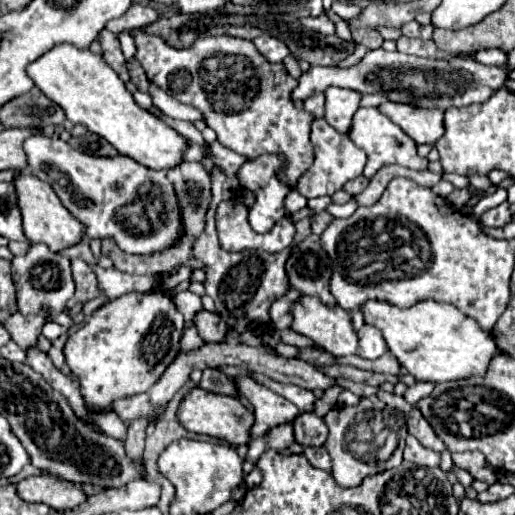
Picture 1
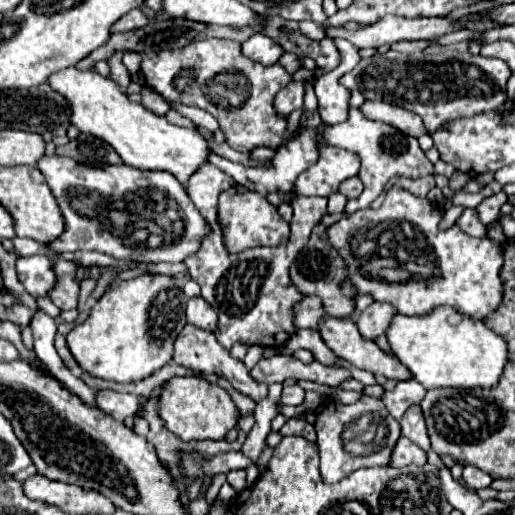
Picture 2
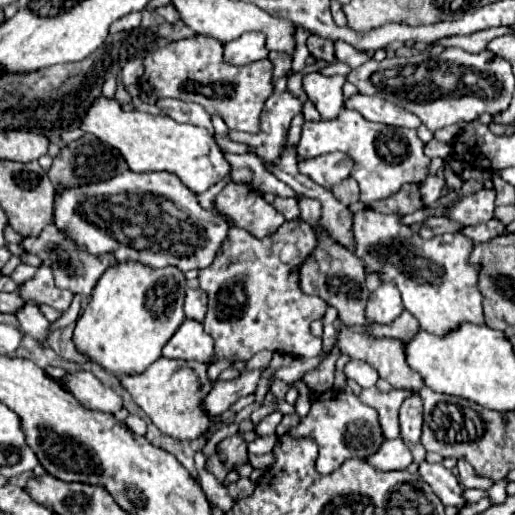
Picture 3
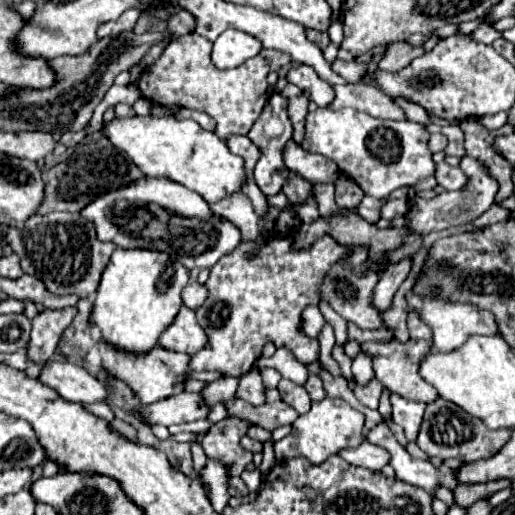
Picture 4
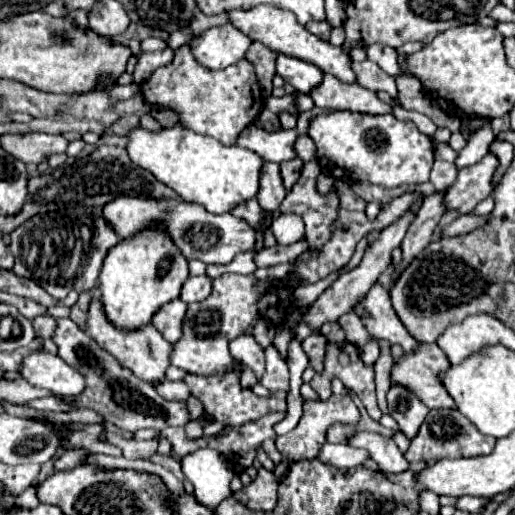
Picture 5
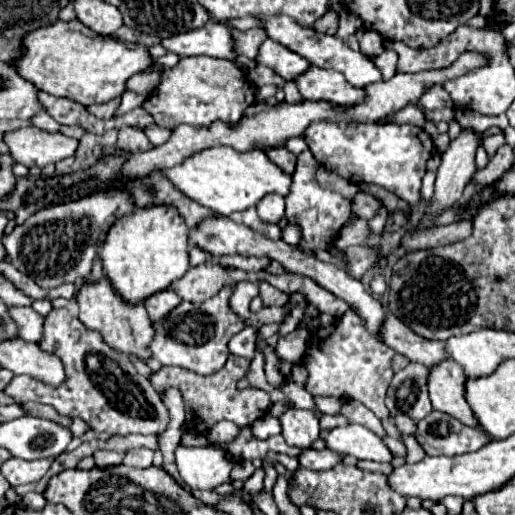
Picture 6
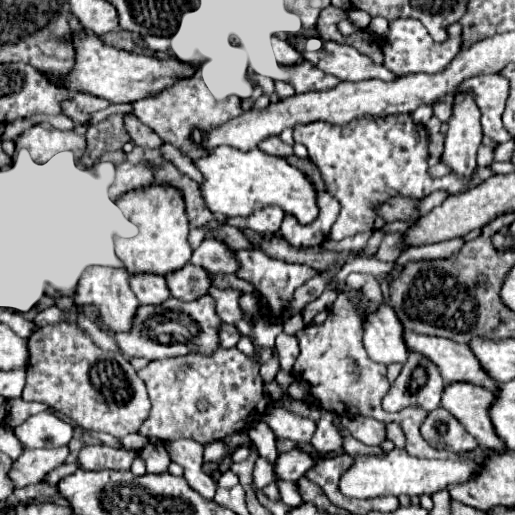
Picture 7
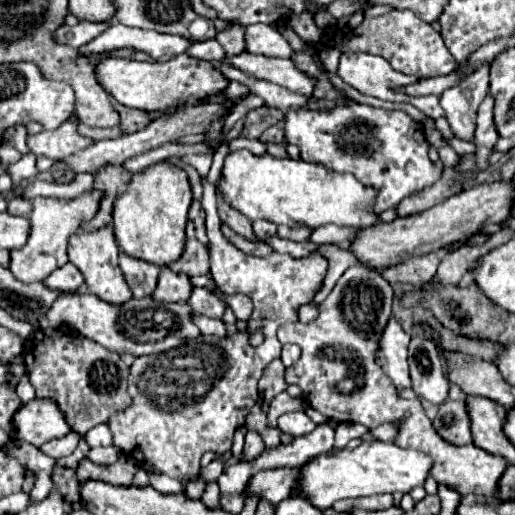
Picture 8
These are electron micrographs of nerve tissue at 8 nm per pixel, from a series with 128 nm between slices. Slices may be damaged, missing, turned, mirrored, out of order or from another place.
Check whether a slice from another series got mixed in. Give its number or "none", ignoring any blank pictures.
none

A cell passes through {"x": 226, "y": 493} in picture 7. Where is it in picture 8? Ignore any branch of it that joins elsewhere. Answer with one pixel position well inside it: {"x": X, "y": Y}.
{"x": 234, "y": 503}

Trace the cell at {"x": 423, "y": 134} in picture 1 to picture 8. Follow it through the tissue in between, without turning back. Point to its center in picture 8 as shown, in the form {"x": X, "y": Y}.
{"x": 284, "y": 72}

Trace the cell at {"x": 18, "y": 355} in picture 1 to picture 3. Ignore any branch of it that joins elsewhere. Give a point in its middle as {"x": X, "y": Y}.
{"x": 5, "y": 340}

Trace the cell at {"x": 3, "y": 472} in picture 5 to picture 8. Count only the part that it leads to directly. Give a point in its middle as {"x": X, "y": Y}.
{"x": 62, "y": 447}

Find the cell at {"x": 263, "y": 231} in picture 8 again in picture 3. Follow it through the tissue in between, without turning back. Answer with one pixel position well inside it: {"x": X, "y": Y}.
{"x": 280, "y": 109}

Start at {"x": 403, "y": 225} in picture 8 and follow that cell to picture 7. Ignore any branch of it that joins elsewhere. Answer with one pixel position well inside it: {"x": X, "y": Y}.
{"x": 460, "y": 214}

